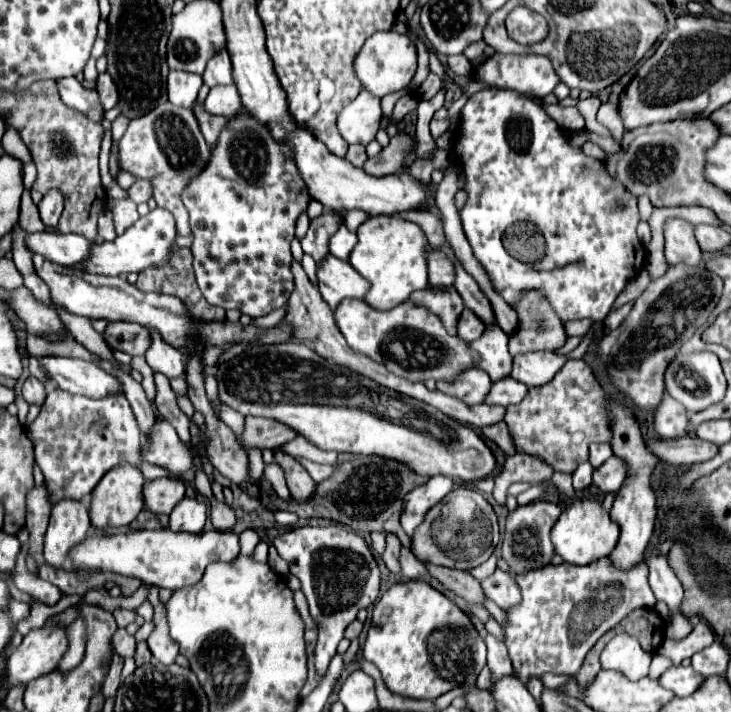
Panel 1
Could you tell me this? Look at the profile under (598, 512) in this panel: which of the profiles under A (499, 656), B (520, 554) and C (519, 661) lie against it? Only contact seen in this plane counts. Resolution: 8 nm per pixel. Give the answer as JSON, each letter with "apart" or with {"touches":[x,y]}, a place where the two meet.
{"A":"apart","B":{"touches":[551,531]},"C":{"touches":[586,564]}}

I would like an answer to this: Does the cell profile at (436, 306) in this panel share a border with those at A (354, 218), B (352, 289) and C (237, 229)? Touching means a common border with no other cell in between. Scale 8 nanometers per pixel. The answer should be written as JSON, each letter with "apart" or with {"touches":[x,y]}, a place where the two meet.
{"A":"apart","B":"apart","C":"apart"}

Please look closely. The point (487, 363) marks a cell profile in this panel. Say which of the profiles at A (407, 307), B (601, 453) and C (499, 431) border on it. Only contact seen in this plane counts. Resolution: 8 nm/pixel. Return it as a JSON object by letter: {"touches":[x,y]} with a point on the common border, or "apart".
{"A":{"touches":[476,353]},"B":"apart","C":"apart"}

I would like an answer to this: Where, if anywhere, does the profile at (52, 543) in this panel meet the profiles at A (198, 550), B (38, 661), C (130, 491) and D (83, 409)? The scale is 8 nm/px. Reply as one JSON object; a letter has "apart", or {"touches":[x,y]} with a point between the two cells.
{"A":{"touches":[71,549]},"B":"apart","C":{"touches":[88,516]},"D":{"touches":[69,498]}}

